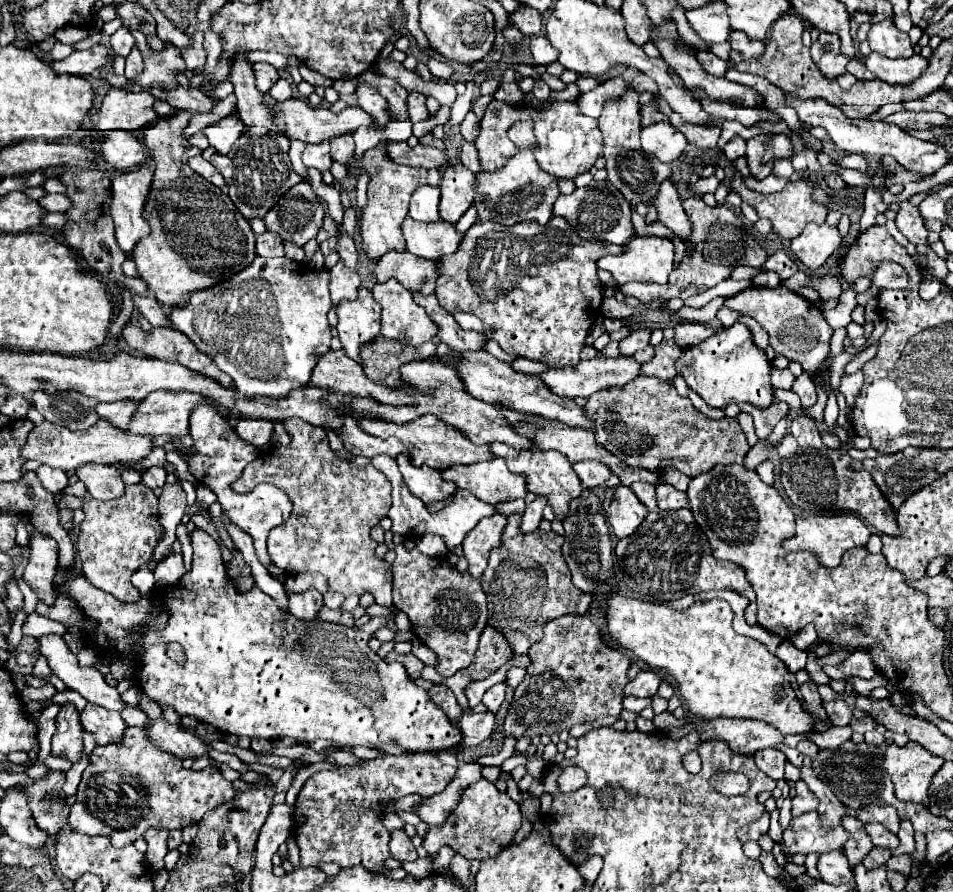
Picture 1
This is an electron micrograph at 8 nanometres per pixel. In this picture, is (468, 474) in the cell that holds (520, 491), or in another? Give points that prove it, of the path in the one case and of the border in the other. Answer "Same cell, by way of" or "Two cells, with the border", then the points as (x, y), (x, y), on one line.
Same cell, by way of (494, 482)

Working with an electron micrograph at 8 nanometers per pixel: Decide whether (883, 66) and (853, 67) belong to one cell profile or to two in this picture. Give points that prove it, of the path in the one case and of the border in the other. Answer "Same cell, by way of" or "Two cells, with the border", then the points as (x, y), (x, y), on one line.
Two cells, with the border (862, 59), (865, 63), (865, 66), (875, 75), (875, 78)

